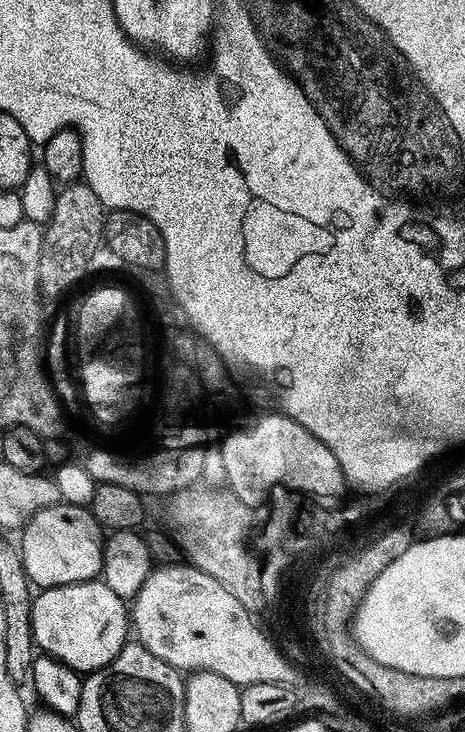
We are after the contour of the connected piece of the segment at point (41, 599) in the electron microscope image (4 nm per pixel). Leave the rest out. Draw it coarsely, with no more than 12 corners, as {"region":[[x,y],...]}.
{"region":[[103,579],[32,601],[41,653],[104,668],[130,636],[130,608]]}

